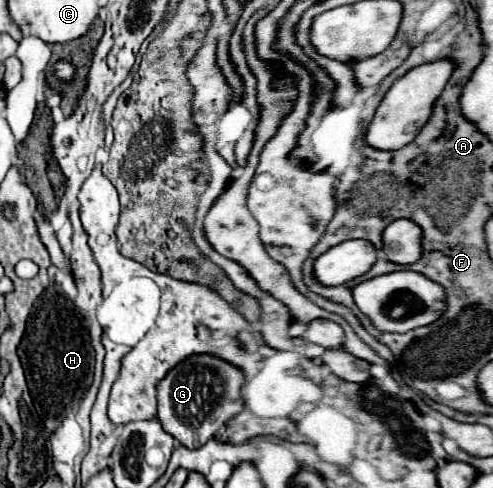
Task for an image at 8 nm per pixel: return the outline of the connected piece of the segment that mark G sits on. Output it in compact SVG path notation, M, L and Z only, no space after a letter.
M201 353L187 357L181 365L169 369L169 373L157 383L157 419L179 443L197 449L245 407L241 401L243 379L245 375L237 365L229 365L229 361L217 355Z

